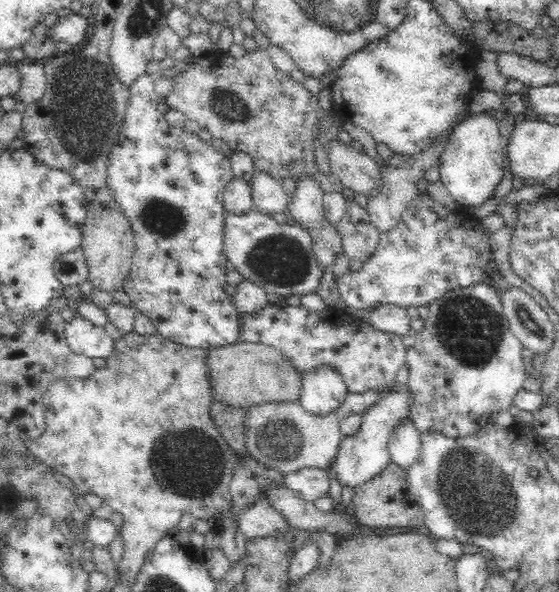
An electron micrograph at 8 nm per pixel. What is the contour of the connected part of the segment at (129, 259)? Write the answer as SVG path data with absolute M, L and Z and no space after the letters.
M104 186L95 190L92 202L87 207L87 217L83 224L81 248L87 268L87 280L93 290L122 292L130 269L133 268L135 242L131 226L114 201L110 189Z

